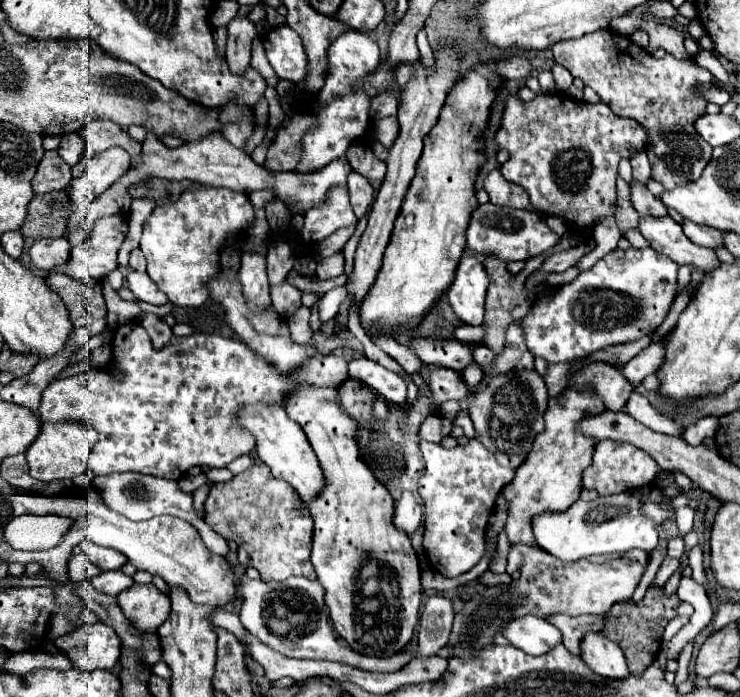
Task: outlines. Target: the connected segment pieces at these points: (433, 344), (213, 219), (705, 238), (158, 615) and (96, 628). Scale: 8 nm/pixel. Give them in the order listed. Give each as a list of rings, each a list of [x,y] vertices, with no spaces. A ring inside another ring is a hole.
[[[430,337],[414,339],[410,349],[424,361],[440,367],[450,367],[456,371],[464,371],[472,359],[472,349],[456,339],[436,340]]]
[[[188,189],[172,205],[154,207],[142,225],[140,249],[148,259],[148,275],[174,305],[200,307],[208,299],[208,283],[216,277],[220,249],[230,235],[248,233],[254,225],[248,195],[232,189]]]
[[[684,221],[684,233],[692,239],[692,243],[708,247],[708,249],[718,249],[724,247],[722,243],[722,231],[712,229],[712,227],[704,227],[704,225],[696,225],[692,221]]]
[[[134,583],[130,589],[118,595],[118,605],[124,617],[142,633],[156,633],[170,613],[170,599],[152,583]]]
[[[100,621],[94,625],[78,627],[76,631],[58,637],[54,645],[62,653],[66,653],[74,669],[80,669],[84,673],[96,669],[114,671],[122,649],[122,641],[116,631]]]

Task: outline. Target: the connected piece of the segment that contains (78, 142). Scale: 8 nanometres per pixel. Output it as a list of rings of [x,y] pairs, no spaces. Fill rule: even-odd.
[[[70,133],[62,137],[62,143],[58,147],[58,155],[68,163],[68,165],[78,165],[82,161],[82,155],[86,151],[86,143],[78,133]]]

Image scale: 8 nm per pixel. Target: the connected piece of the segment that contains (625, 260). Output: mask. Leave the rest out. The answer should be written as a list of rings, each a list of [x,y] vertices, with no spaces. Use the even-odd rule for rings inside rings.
[[[630,247],[626,251],[614,249],[606,257],[602,257],[590,271],[584,271],[572,283],[562,285],[560,291],[546,291],[532,303],[528,315],[522,321],[526,347],[530,347],[530,353],[534,357],[546,359],[546,363],[570,363],[570,359],[582,359],[610,345],[628,343],[650,335],[670,311],[676,293],[676,273],[678,265],[652,247]]]

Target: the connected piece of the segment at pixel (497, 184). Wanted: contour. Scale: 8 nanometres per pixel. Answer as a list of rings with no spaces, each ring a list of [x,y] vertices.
[[[498,169],[492,171],[492,173],[486,177],[486,181],[484,181],[484,189],[488,191],[488,195],[490,195],[490,203],[494,203],[494,205],[536,211],[534,205],[530,203],[530,197],[526,195],[526,191],[524,191],[522,187],[518,187],[516,183],[506,181]]]

